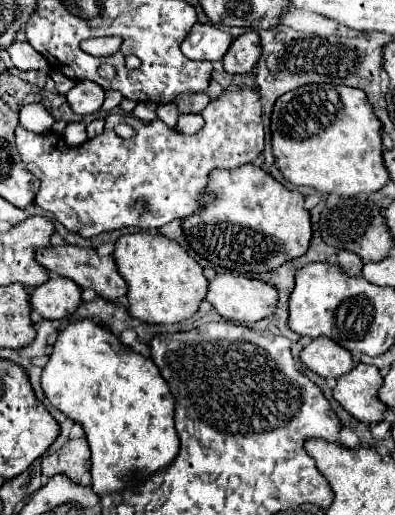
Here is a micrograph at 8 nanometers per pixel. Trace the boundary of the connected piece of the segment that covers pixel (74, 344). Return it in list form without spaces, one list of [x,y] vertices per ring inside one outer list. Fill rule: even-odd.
[[[81,319],[81,321],[75,321],[75,323],[69,323],[65,329],[61,329],[57,333],[57,341],[53,345],[53,351],[51,351],[51,357],[47,361],[47,365],[43,367],[43,373],[41,373],[41,387],[45,391],[45,397],[49,399],[49,403],[53,407],[57,407],[61,413],[65,413],[69,419],[73,419],[75,423],[79,423],[85,431],[85,439],[89,443],[89,449],[91,449],[91,477],[93,477],[93,489],[97,495],[103,495],[103,493],[113,493],[113,491],[119,491],[123,489],[129,481],[143,481],[147,477],[151,477],[151,473],[167,467],[173,457],[177,457],[179,453],[179,437],[175,433],[175,427],[173,427],[173,409],[175,409],[175,403],[173,403],[173,397],[171,397],[171,391],[167,387],[167,383],[163,381],[159,369],[155,367],[155,363],[149,359],[149,357],[143,357],[141,353],[135,353],[131,347],[123,345],[111,331],[105,331],[99,323],[91,321],[91,319]]]

